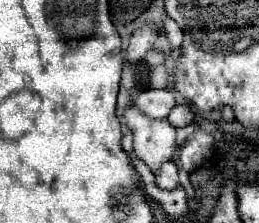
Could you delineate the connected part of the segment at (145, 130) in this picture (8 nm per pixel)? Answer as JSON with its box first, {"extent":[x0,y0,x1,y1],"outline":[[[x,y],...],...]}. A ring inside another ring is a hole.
{"extent":[125,107,177,175],"outline":[[[127,107],[125,121],[133,131],[133,155],[139,157],[153,175],[159,175],[161,165],[175,159],[177,133],[167,119],[147,119],[135,107]]]}

